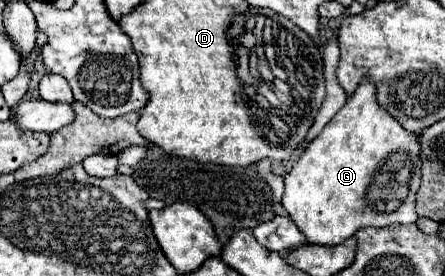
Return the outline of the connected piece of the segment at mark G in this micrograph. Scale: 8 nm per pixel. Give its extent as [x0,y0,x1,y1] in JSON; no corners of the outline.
[281,77,421,245]

